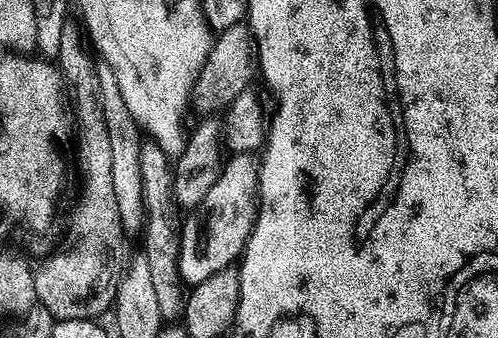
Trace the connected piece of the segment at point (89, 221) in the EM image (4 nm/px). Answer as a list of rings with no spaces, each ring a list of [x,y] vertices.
[[[69,20],[61,35],[61,52],[57,59],[57,69],[65,87],[65,98],[69,103],[69,114],[73,119],[73,141],[75,140],[75,158],[79,161],[79,174],[83,177],[83,187],[79,190],[79,199],[71,210],[71,219],[67,226],[67,246],[51,254],[40,266],[34,267],[35,301],[51,313],[52,319],[71,320],[77,318],[98,319],[112,309],[119,287],[119,277],[123,275],[125,254],[123,258],[123,233],[125,227],[117,212],[116,193],[113,192],[112,150],[109,141],[108,125],[102,111],[101,85],[98,80],[98,68],[95,60],[83,51],[83,38]]]

